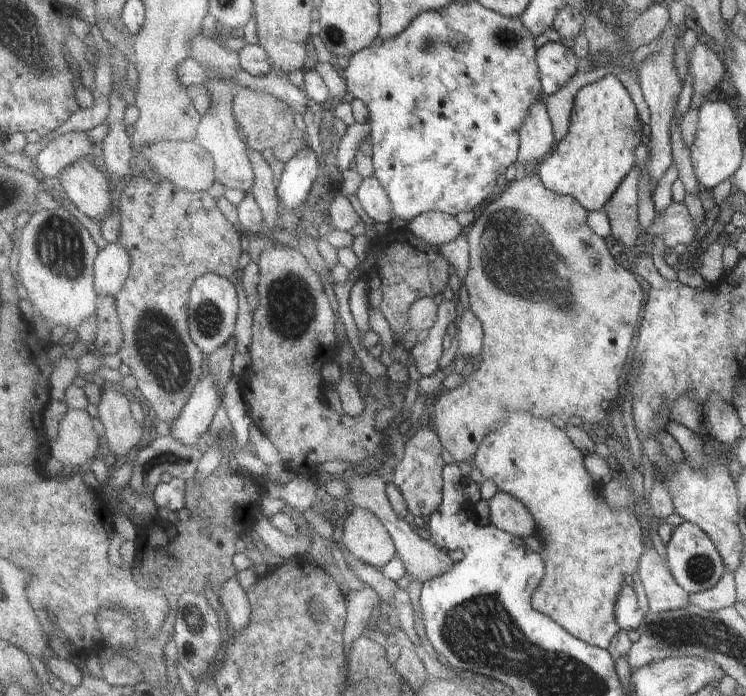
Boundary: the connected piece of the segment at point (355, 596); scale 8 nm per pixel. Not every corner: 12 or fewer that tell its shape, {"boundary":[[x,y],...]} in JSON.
{"boundary":[[366,583],[347,593],[345,656],[382,599]]}

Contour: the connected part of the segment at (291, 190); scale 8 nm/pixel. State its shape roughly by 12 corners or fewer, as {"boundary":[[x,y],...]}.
{"boundary":[[305,148],[285,162],[277,192],[282,211],[307,202],[319,174]]}

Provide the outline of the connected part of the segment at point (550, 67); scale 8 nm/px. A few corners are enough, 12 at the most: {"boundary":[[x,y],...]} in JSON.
{"boundary":[[549,41],[538,50],[542,87],[559,92],[579,70],[572,48]]}

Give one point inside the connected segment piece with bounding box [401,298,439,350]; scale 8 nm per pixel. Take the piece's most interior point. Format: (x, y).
(423, 314)

